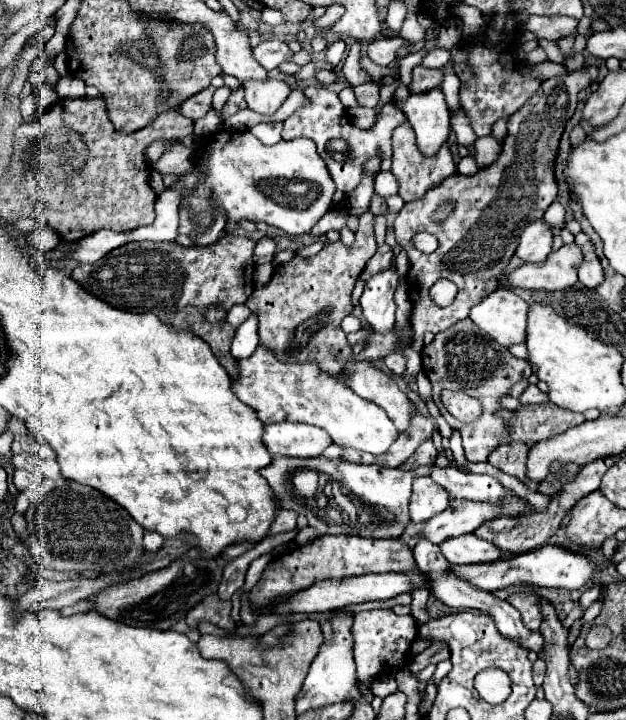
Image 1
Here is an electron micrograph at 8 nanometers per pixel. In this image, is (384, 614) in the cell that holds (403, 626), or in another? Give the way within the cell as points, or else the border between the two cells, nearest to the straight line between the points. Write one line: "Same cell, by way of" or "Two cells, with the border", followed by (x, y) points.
Same cell, by way of (401, 631), (390, 629)

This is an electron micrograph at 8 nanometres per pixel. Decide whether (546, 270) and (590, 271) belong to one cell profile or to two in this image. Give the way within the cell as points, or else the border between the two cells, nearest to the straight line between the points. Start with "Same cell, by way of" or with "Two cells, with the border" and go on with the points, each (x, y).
Two cells, with the border (575, 242), (580, 248), (582, 248), (582, 254), (584, 254), (584, 259), (582, 260), (581, 266), (578, 268), (578, 282)

